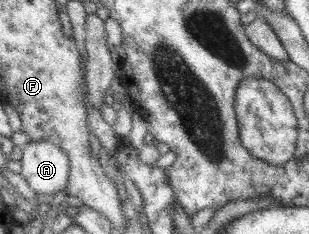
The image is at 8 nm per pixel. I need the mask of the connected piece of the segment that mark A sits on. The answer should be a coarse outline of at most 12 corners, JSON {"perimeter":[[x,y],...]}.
{"perimeter":[[47,141],[20,147],[21,177],[37,195],[66,186],[68,158]]}

